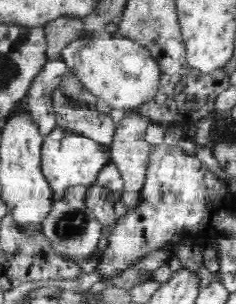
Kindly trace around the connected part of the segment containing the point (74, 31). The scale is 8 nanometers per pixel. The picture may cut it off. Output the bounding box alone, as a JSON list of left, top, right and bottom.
[44,18,83,60]

